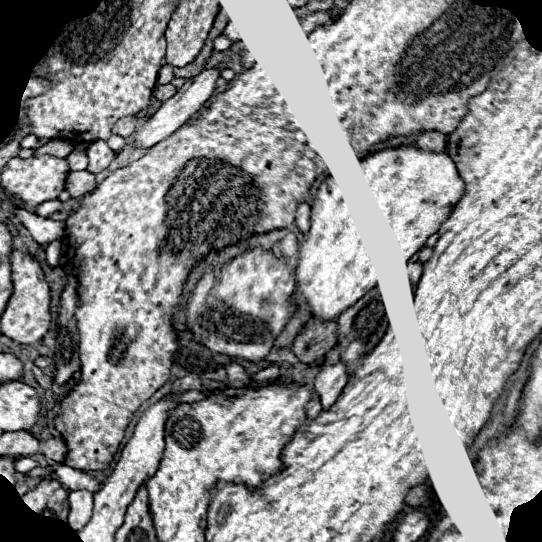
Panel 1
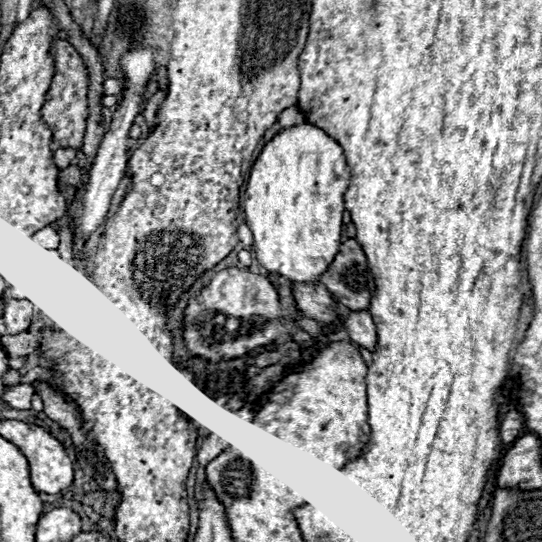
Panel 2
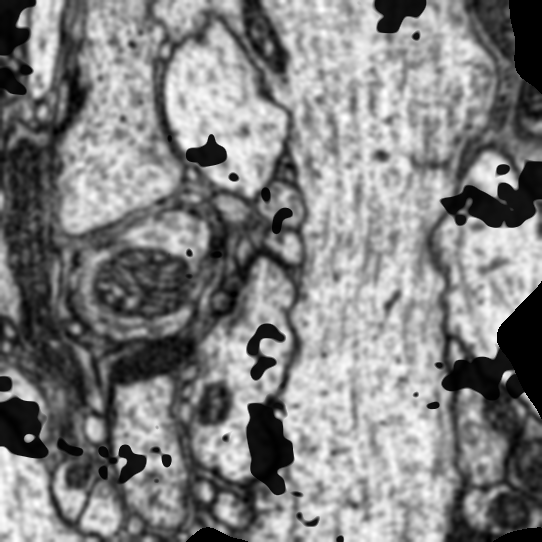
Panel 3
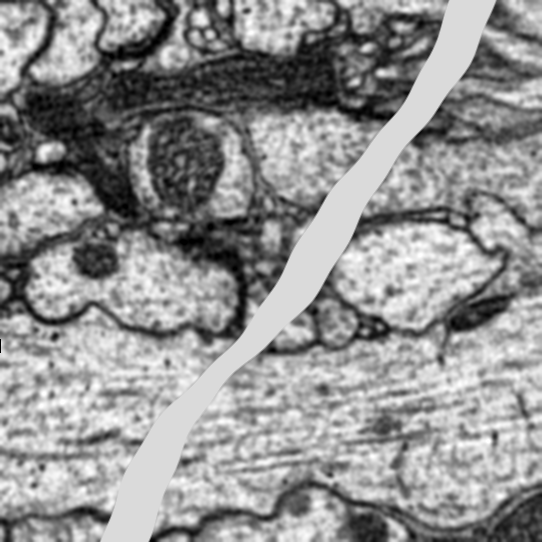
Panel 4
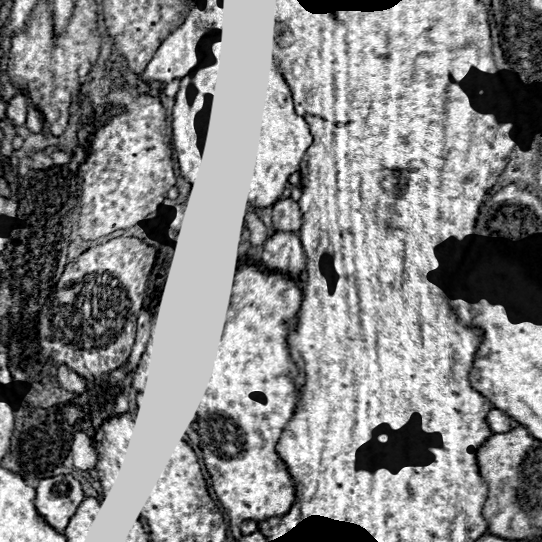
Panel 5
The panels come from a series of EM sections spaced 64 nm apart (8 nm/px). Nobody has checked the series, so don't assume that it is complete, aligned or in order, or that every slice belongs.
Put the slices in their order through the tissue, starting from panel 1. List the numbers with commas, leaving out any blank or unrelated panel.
1, 2, 3, 4, 5

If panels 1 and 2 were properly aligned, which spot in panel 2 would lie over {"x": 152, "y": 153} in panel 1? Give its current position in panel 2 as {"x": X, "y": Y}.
{"x": 97, "y": 247}

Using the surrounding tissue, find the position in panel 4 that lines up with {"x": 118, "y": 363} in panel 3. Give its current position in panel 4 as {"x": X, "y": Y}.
{"x": 111, "y": 167}

